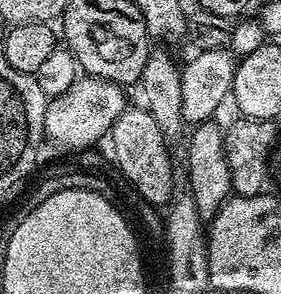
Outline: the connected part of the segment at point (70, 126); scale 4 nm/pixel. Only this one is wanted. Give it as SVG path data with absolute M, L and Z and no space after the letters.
M78 76L67 88L67 92L54 97L45 108L45 133L57 146L77 150L80 146L93 146L104 139L115 124L115 120L127 108L126 91L102 78Z

